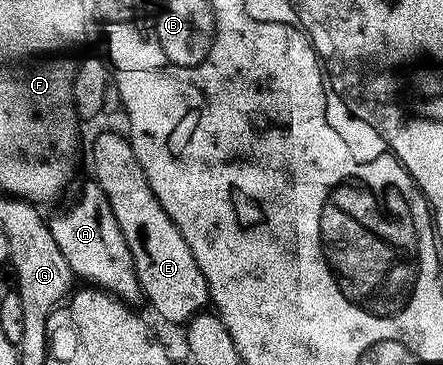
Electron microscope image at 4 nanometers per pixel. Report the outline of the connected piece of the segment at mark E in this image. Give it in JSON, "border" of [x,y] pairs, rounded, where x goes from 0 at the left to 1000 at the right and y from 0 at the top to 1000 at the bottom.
{"border":[[[280,364],[273,367],[228,367],[210,389],[210,477],[219,510],[233,515],[233,537],[242,537],[242,548],[251,564],[251,581],[260,586],[260,603],[269,608],[269,625],[278,636],[278,647],[287,658],[287,679],[296,679],[296,701],[300,704],[302,734],[309,740],[309,767],[318,781],[318,803],[325,825],[345,836],[345,849],[372,882],[393,882],[402,899],[415,896],[442,863],[456,858],[474,836],[472,781],[458,756],[458,745],[449,734],[449,723],[440,723],[440,701],[431,701],[431,679],[422,679],[422,658],[413,658],[413,636],[404,636],[404,625],[395,625],[395,614],[386,603],[386,592],[377,592],[377,581],[368,570],[368,559],[359,559],[359,548],[350,537],[350,526],[341,515],[341,504],[332,493],[332,482],[323,471],[323,460],[314,449],[314,438],[300,414],[300,397],[291,389],[289,375]]]}

